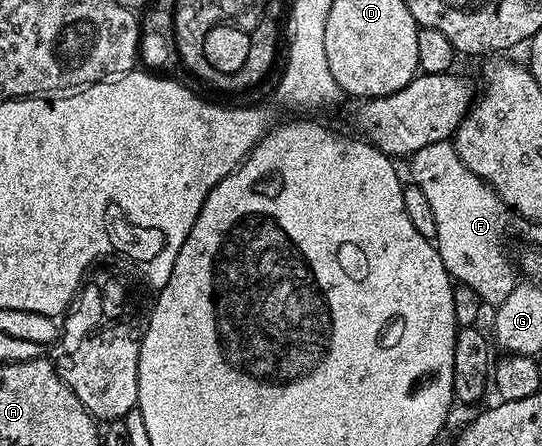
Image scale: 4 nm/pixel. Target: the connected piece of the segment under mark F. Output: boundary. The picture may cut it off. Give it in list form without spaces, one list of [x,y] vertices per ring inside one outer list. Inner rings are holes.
[[[453,141],[428,144],[428,148],[420,148],[420,152],[409,155],[408,162],[410,174],[414,177],[411,178],[413,185],[424,192],[436,216],[433,241],[451,279],[459,287],[467,286],[490,308],[504,304],[508,292],[512,292],[516,285],[516,266],[506,255],[506,229],[512,219],[510,207],[502,203],[502,197],[480,180],[476,172],[468,169],[464,160],[460,160]]]

